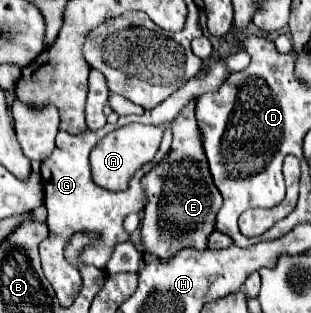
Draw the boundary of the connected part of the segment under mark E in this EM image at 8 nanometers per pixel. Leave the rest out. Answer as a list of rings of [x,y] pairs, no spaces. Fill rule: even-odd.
[[[197,100],[189,102],[169,124],[173,132],[173,146],[169,154],[141,178],[141,186],[147,196],[147,206],[141,220],[141,238],[145,242],[145,252],[161,262],[169,262],[169,258],[183,248],[209,250],[209,236],[215,230],[217,210],[223,202],[221,192],[213,186],[213,176],[209,174],[209,164],[201,142],[201,128],[197,126],[195,118],[195,104]],[[181,166],[195,166],[193,178],[189,178]]]

